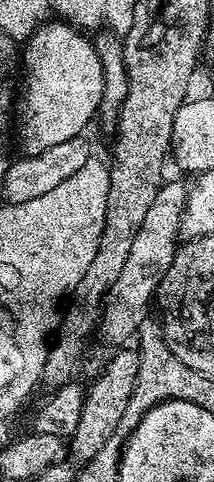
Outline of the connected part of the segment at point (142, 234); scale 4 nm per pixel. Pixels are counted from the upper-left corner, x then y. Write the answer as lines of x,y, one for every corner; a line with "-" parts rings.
168,180
157,191
157,199
149,206
145,220
141,223
141,231
137,231
137,239
133,239
133,248
125,259
125,267
117,274
117,279
107,289
103,299
103,312
99,314
97,337
111,347
123,347
127,341
138,334
144,321
148,320
147,308
152,308
155,300
155,289
165,279
165,271
169,271
169,263
173,263
173,255
180,244
179,224
183,208
187,202
188,186
179,181

